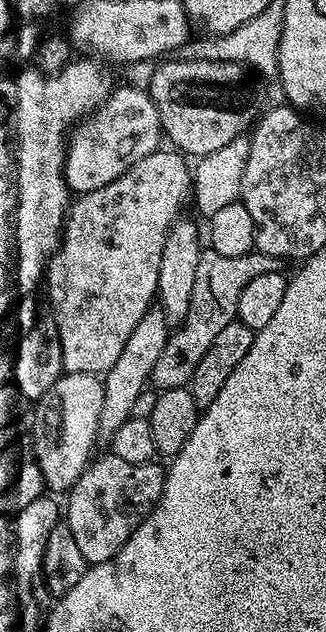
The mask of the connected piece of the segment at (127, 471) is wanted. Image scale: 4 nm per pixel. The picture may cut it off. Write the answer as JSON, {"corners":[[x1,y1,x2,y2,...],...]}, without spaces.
{"corners":[[110,452,93,457,82,476,67,491,66,524,73,534,82,556,93,566,110,560,124,547,126,540,146,520,146,516,158,504,164,487,163,465,153,460,146,464,130,464]]}

